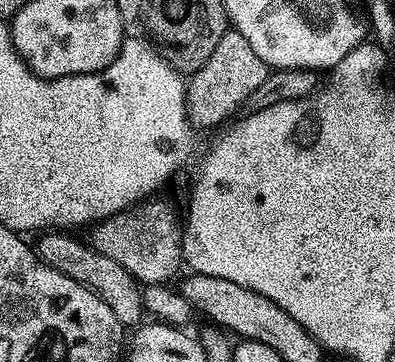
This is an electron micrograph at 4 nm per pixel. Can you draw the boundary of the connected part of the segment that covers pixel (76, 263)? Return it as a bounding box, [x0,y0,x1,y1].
[34,233,146,328]

